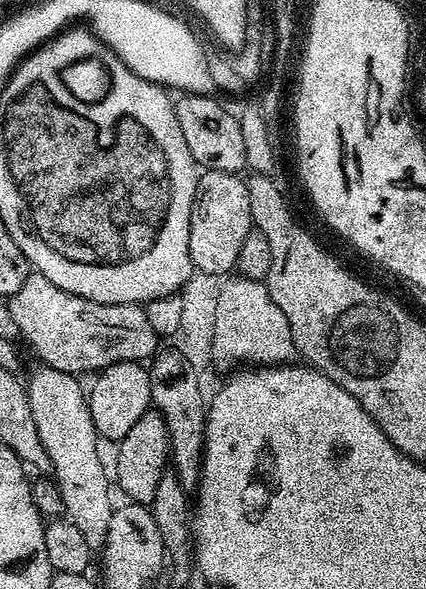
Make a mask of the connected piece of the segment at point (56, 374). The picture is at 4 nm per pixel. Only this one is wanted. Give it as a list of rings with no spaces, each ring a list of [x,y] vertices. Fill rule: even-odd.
[[[40,366],[39,371],[35,372],[31,381],[26,384],[28,400],[30,401],[31,411],[35,427],[38,429],[40,442],[43,443],[47,455],[51,461],[51,473],[55,475],[55,481],[59,489],[61,503],[65,512],[66,520],[73,523],[73,527],[77,527],[77,531],[81,531],[81,535],[85,535],[85,543],[89,543],[92,551],[102,550],[107,532],[109,531],[109,523],[113,512],[113,504],[111,505],[111,489],[107,486],[107,477],[109,481],[109,473],[103,470],[103,461],[99,458],[99,436],[92,421],[91,412],[88,411],[87,395],[74,374],[57,371],[49,366]]]

